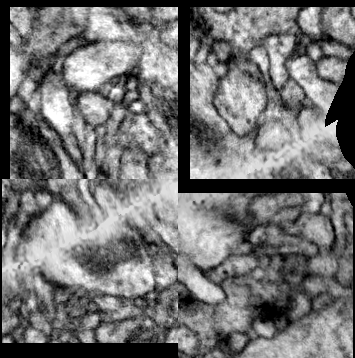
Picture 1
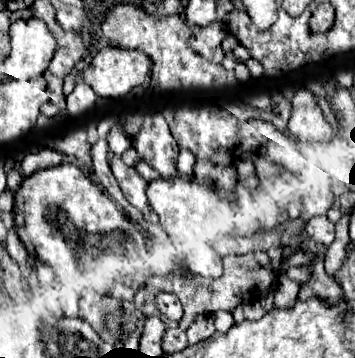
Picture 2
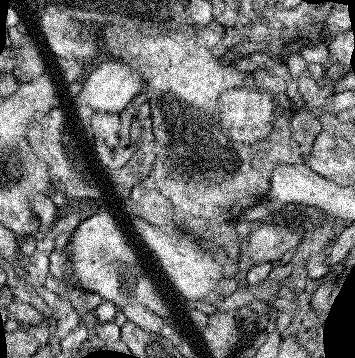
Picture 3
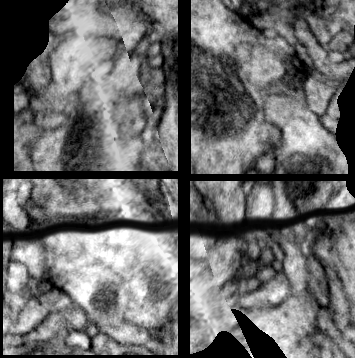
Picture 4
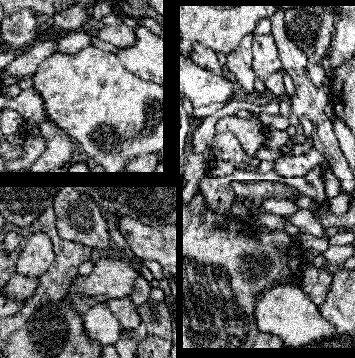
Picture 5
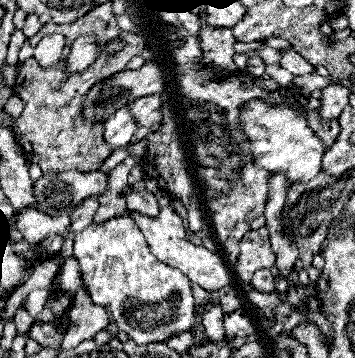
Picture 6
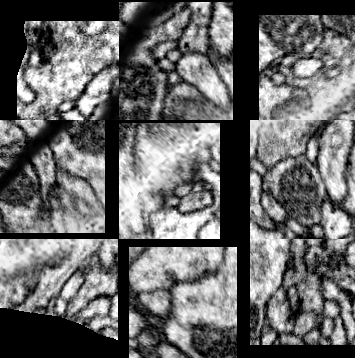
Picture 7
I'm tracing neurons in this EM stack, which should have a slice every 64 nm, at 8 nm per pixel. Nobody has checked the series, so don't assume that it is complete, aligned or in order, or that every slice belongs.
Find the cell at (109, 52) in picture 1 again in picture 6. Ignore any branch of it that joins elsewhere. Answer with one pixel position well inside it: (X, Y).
(111, 96)

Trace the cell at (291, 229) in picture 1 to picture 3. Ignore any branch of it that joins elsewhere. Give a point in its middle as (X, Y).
(317, 266)

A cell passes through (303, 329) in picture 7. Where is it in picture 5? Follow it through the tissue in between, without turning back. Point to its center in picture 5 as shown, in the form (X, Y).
(9, 152)

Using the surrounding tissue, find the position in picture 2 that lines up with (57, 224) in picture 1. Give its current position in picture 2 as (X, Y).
(62, 180)

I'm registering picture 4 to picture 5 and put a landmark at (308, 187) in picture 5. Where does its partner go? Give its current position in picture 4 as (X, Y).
(308, 0)

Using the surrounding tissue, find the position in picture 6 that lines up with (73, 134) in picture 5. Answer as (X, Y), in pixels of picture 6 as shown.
(103, 305)

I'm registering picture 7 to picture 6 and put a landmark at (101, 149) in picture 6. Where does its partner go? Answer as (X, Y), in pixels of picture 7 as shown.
(259, 151)

